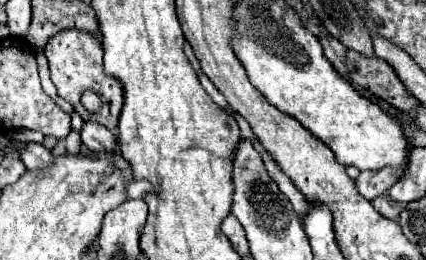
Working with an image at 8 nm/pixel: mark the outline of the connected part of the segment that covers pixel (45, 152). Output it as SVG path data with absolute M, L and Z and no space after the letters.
M28 144L28 148L20 152L20 158L28 170L42 170L50 166L50 162L54 160L52 152L42 144Z

